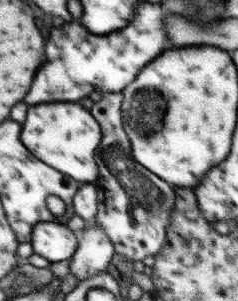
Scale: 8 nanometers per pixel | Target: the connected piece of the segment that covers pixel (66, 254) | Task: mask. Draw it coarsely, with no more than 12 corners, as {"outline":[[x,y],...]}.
{"outline":[[66,225],[33,226],[33,253],[70,260],[78,240]]}

